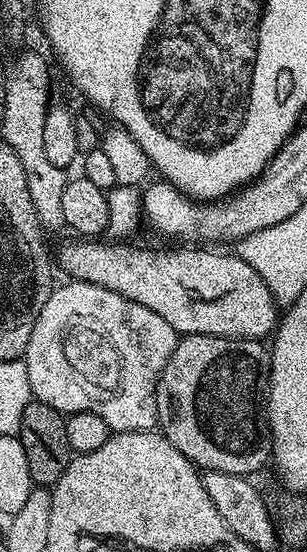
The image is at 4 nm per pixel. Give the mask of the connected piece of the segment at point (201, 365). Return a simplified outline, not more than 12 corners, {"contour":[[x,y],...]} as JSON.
{"contour":[[182,335],[158,429],[200,471],[255,476],[262,341]]}

